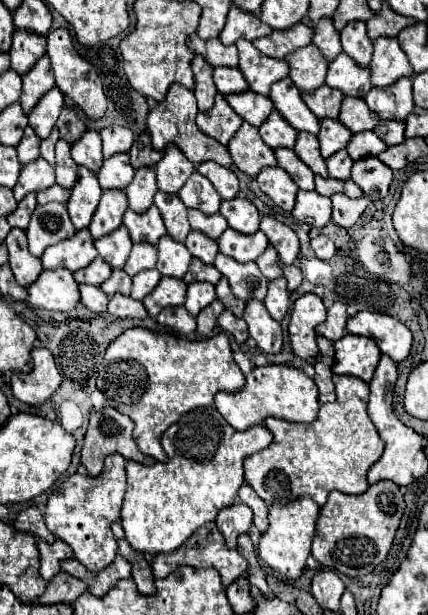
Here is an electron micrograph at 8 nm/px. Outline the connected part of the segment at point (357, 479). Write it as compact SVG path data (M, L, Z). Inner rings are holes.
M333 376L337 400L331 404L323 404L319 416L311 424L291 424L279 418L267 418L265 426L273 434L271 446L257 454L251 454L245 460L245 480L257 492L257 496L267 504L289 504L291 498L297 500L301 496L311 496L319 506L327 502L329 492L339 490L343 494L363 494L367 484L367 470L381 458L383 440L379 438L377 428L367 416L367 400L369 400L369 384L361 382L355 376Z

